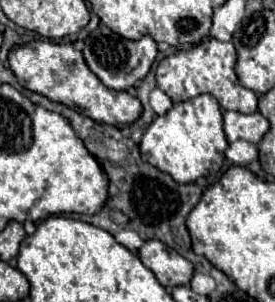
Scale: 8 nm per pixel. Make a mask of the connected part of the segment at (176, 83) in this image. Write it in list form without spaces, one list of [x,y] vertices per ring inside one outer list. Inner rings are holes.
[[[207,39],[195,45],[191,51],[177,51],[157,65],[157,87],[171,97],[171,101],[185,101],[197,97],[201,93],[213,95],[225,111],[239,111],[239,113],[255,113],[257,111],[257,95],[243,87],[235,75],[235,61],[237,53],[231,43],[223,43],[219,39]]]

